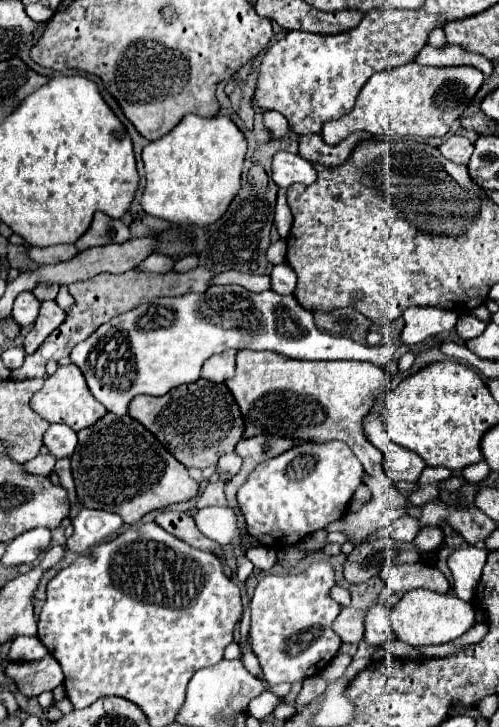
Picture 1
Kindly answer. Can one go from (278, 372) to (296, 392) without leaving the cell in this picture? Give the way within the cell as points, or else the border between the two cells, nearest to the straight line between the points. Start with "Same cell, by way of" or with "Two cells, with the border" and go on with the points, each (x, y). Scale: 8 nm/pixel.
Same cell, by way of (289, 384)

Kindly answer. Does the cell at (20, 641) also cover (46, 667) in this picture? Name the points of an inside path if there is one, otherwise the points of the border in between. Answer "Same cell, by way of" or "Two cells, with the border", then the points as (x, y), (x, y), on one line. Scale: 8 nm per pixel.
Two cells, with the border (7, 662), (40, 660), (41, 658), (44, 658), (48, 653)

